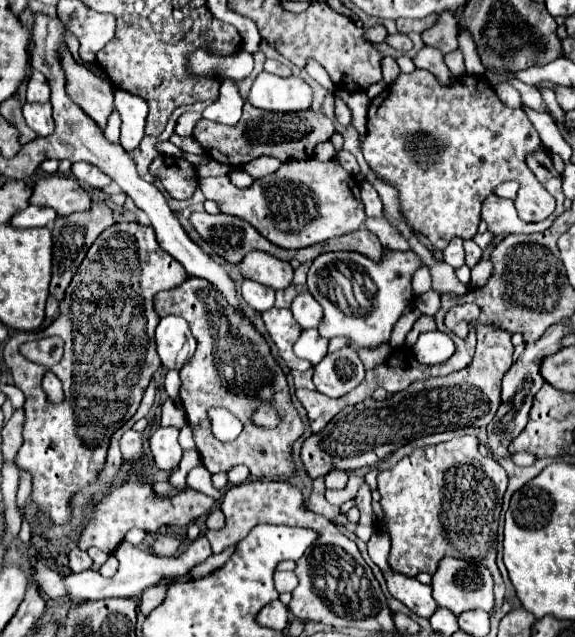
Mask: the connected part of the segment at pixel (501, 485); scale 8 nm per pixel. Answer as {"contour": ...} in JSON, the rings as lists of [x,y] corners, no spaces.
{"contour":[[[459,437],[447,443],[417,449],[413,455],[401,459],[395,467],[379,473],[379,493],[381,505],[387,517],[387,527],[391,533],[391,553],[389,565],[409,577],[417,573],[433,575],[441,557],[457,557],[467,563],[479,563],[487,567],[495,581],[495,607],[493,613],[501,609],[505,601],[505,583],[497,569],[497,521],[501,513],[503,493],[507,489],[505,469],[491,457],[483,457],[477,449],[479,441],[475,437]]]}

